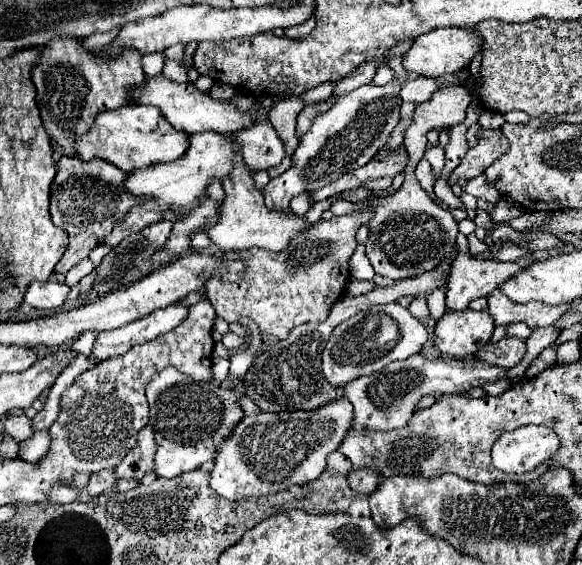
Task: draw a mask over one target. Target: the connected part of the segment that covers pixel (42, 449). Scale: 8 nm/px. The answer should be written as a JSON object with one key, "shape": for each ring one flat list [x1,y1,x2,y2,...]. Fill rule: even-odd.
{"shape":[[47,429,37,431,37,433,33,433,29,439,25,439,25,441,21,443,19,455,21,455,21,459,29,459,27,455,31,453,31,461,37,463,41,457,47,454,50,442,50,435,47,433]]}

